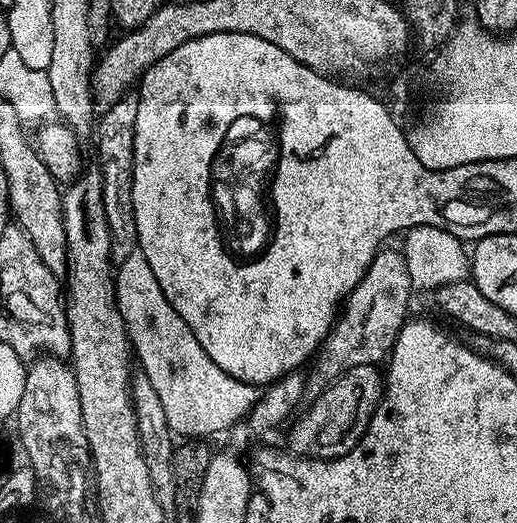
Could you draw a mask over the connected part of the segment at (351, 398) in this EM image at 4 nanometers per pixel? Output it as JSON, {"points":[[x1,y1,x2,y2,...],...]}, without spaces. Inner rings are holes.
{"points":[[357,365,310,400,311,408,296,421,287,435,286,450,300,459,336,459,359,444,385,394,385,379,375,365]]}

